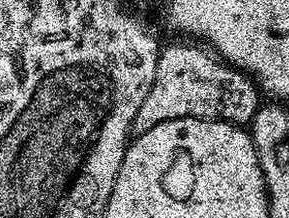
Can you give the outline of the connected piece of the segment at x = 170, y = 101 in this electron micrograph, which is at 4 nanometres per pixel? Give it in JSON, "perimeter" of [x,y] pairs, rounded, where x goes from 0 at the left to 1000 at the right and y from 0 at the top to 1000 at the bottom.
{"perimeter":[[[571,197],[557,216],[547,303],[533,321],[533,394],[519,394],[519,431],[505,431],[478,523],[464,523],[457,596],[471,624],[533,596],[540,569],[647,532],[858,578],[907,491],[907,427],[869,349],[824,326],[806,294],[785,294],[702,197],[647,197]]]}

